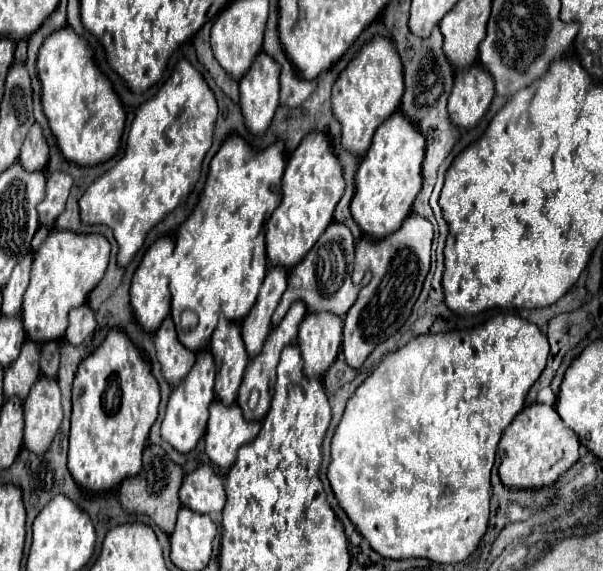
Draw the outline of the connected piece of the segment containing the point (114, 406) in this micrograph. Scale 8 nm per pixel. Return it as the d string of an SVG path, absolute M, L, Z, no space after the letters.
M113 328L103 344L79 364L73 382L73 414L69 432L69 470L81 488L103 492L117 486L123 478L137 474L141 466L143 448L151 426L157 420L159 384L151 374L149 364L141 358L139 348L127 338L121 328Z

